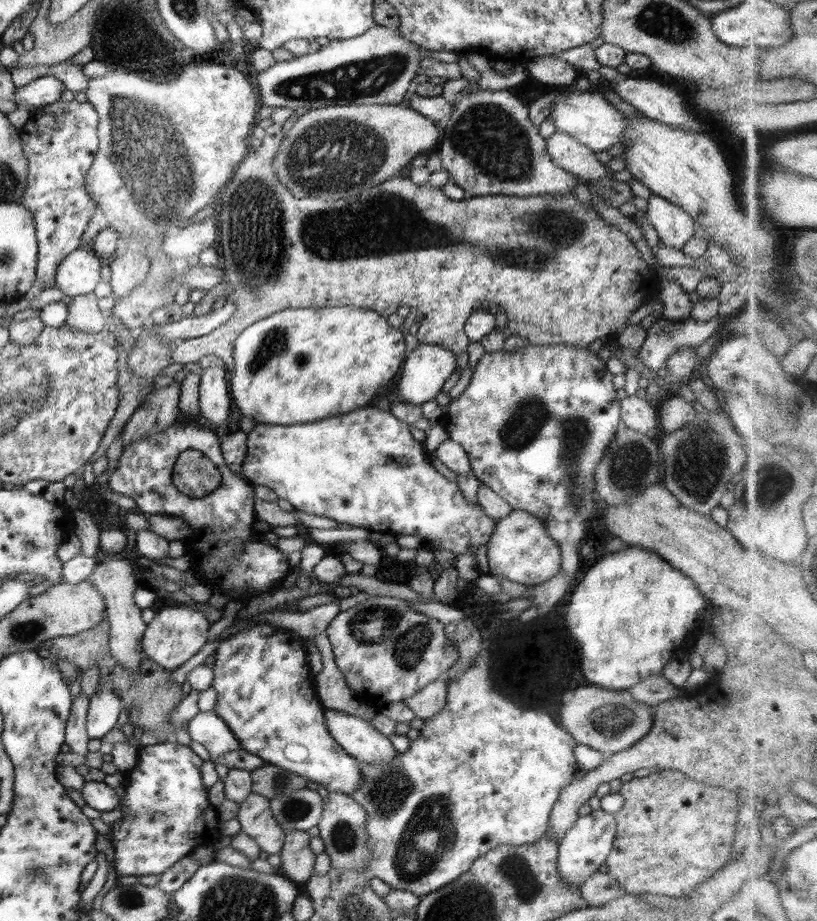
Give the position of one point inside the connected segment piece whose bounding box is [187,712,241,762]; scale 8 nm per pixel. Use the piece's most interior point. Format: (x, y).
(207, 728)

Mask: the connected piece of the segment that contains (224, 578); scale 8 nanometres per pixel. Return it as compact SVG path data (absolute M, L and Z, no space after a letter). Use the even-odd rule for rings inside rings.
M192 418L190 420L180 420L180 422L176 422L172 424L170 427L165 428L164 430L154 433L154 435L150 435L148 437L142 437L141 440L134 442L133 444L128 444L123 448L122 453L120 453L120 459L117 460L118 465L116 465L116 469L112 469L110 471L110 475L108 475L108 481L106 481L106 486L112 490L112 492L118 492L118 494L124 494L124 496L128 496L128 498L132 498L132 503L137 506L137 510L140 513L145 514L148 512L150 514L162 514L168 516L178 516L178 518L182 518L188 526L190 526L190 537L187 540L184 540L184 544L186 544L187 554L189 554L194 559L194 564L189 570L193 570L194 574L197 574L199 580L202 582L206 580L207 582L211 582L217 587L216 591L220 591L222 594L226 594L226 596L230 596L231 600L246 600L250 601L251 598L255 595L260 595L263 592L274 592L274 590L267 591L266 588L274 587L278 580L282 580L282 578L286 578L290 574L290 563L288 563L288 555L285 555L276 547L274 544L266 543L266 541L260 541L260 533L256 528L254 528L254 523L257 522L256 514L254 513L254 487L252 484L242 477L238 477L237 474L234 474L230 467L226 465L226 461L224 461L224 457L222 456L221 450L221 440L218 439L218 435L216 431L210 429L210 427L206 427L204 421L198 418ZM184 450L198 450L202 452L206 458L209 458L215 465L220 469L220 473L222 473L222 482L220 482L220 486L214 490L214 492L210 492L210 494L206 494L201 499L190 499L185 498L184 495L178 492L176 486L172 484L172 468L174 468L174 464L176 464L176 459L178 455Z

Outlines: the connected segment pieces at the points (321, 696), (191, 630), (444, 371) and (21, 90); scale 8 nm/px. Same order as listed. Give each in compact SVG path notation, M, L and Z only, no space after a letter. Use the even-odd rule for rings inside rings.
M326 632L315 633L314 643L322 656L323 668L315 676L315 690L319 702L325 709L338 710L351 716L358 716L362 720L371 722L372 716L380 714L379 708L368 706L355 697L344 674L338 669Z
M186 605L167 607L157 612L147 624L140 648L149 660L158 664L158 667L170 672L176 671L208 643L210 626L207 614L199 609L192 609Z
M418 343L401 366L398 390L404 402L421 406L443 392L444 383L456 370L457 356L440 345Z
M44 76L30 84L16 87L13 101L18 107L43 107L60 100L64 87L66 86L56 76Z

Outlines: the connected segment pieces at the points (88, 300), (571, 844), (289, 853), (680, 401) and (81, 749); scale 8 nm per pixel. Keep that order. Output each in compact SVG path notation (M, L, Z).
M96 294L76 296L68 306L66 323L78 331L100 333L108 328L107 318L98 307Z
M602 809L593 810L588 816L579 816L572 828L566 831L559 841L558 872L560 879L574 885L580 885L592 873L596 873L606 857L612 852L613 842L616 836L617 822L615 815L608 814Z
M286 830L285 841L279 852L282 864L280 873L297 885L308 882L315 873L317 854L309 846L310 839L307 831Z
M672 392L662 404L658 406L658 420L660 429L664 433L678 430L694 421L698 406L686 401L679 394Z
M80 692L72 699L70 717L65 727L65 743L74 753L88 753L87 713L89 710L89 697Z

